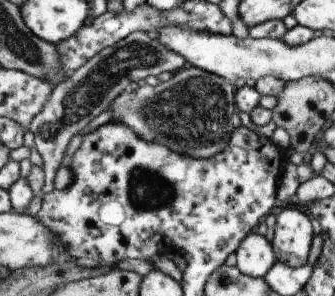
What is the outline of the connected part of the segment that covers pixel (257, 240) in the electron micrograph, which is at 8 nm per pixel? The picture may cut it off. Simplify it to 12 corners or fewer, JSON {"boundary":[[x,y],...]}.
{"boundary":[[255,231],[234,253],[238,270],[263,278],[277,261],[271,242]]}

